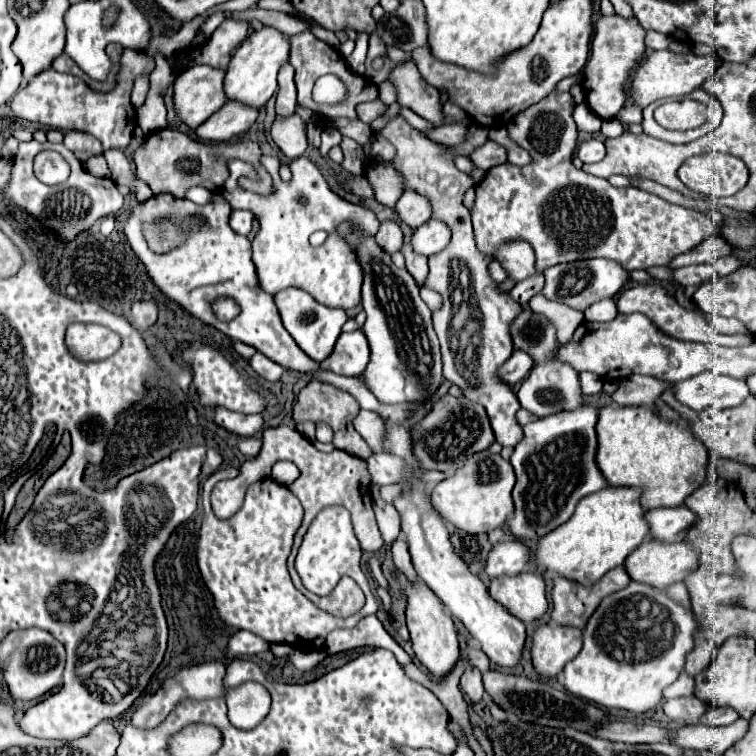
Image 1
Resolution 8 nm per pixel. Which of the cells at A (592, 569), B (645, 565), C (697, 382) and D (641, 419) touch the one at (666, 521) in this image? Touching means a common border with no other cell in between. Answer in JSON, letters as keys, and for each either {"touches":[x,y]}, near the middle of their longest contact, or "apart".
{"A":{"touches":[647,524]},"B":{"touches":[665,542]},"C":"apart","D":{"touches":[664,507]}}

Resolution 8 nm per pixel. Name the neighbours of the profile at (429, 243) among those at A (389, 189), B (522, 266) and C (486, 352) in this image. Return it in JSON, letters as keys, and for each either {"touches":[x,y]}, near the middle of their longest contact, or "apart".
{"A":"apart","B":"apart","C":{"touches":[448,230]}}

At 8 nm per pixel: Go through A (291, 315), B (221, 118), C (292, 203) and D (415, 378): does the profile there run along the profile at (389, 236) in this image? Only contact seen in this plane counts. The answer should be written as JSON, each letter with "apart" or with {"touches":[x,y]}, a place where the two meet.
{"A":"apart","B":"apart","C":{"touches":[378,228]},"D":{"touches":[381,247]}}

